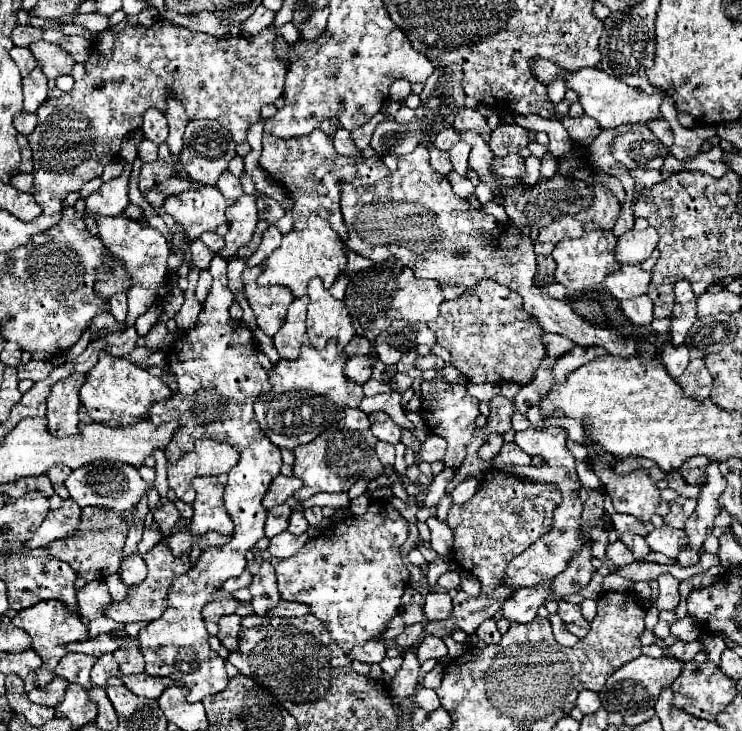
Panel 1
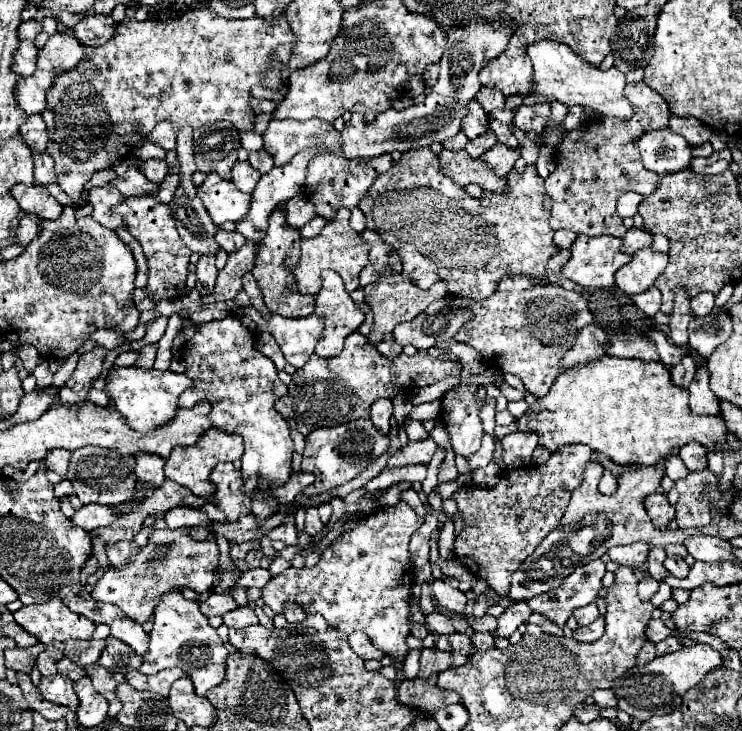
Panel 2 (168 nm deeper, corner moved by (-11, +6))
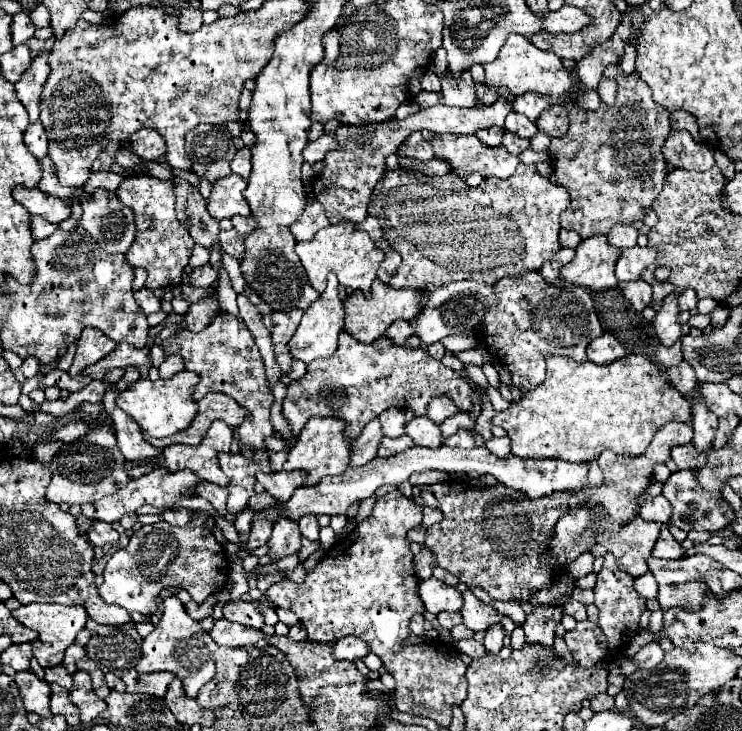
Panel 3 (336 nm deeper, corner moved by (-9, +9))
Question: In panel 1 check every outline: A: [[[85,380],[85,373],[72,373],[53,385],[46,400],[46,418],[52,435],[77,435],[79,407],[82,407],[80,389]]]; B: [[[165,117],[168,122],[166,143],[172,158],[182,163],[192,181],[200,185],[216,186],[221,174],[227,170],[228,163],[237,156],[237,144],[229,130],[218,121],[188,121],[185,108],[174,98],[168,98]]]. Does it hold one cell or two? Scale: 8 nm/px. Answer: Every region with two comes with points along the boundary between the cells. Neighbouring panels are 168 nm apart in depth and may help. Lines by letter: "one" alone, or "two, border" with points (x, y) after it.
A: one
B: two, border (188, 121), (184, 128), (181, 140), (182, 146), (176, 160)

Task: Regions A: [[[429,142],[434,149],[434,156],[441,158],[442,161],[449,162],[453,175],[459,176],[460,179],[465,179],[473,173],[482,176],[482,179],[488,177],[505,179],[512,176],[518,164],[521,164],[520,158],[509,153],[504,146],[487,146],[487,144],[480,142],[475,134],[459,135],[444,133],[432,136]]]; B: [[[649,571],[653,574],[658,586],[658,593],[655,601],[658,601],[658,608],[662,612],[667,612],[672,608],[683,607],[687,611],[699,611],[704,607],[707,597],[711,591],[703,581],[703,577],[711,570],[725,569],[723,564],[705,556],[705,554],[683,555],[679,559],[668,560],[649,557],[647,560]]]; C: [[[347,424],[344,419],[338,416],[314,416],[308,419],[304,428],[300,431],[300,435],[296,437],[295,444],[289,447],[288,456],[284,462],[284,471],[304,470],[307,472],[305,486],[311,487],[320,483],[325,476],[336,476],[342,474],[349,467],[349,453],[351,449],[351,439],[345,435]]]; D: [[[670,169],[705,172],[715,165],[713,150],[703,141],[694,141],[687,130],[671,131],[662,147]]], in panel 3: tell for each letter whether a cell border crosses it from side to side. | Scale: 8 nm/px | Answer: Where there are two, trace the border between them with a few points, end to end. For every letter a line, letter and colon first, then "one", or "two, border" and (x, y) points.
A: one
B: one
C: one
D: one

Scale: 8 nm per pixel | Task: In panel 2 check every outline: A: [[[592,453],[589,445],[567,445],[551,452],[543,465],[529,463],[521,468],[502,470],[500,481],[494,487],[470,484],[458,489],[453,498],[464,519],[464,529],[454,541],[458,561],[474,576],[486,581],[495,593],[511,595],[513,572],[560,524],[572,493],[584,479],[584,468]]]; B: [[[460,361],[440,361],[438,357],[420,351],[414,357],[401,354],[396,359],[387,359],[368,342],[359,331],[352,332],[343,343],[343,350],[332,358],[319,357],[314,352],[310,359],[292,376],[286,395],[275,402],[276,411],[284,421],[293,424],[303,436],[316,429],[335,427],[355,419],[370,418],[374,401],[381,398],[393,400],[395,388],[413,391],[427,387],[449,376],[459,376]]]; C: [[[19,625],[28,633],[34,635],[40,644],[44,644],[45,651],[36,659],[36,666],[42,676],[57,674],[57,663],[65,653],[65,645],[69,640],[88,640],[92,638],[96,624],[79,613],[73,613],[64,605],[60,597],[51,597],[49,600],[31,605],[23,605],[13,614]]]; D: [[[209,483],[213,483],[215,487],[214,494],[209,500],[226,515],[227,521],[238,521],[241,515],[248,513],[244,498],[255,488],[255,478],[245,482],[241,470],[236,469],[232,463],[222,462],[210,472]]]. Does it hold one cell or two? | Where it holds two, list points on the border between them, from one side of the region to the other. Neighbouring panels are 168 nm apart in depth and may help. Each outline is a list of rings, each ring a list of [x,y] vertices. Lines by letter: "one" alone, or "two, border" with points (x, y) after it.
A: one
B: one
C: one
D: one

